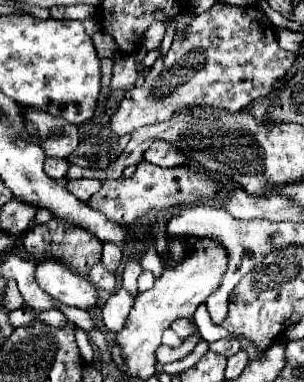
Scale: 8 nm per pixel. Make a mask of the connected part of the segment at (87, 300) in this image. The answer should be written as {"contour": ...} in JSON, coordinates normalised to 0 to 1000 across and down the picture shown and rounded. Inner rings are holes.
{"contour":[[[171,675],[118,686],[112,728],[151,770],[197,785],[204,796],[283,812],[322,791],[322,759],[289,733],[230,712],[224,696]]]}

